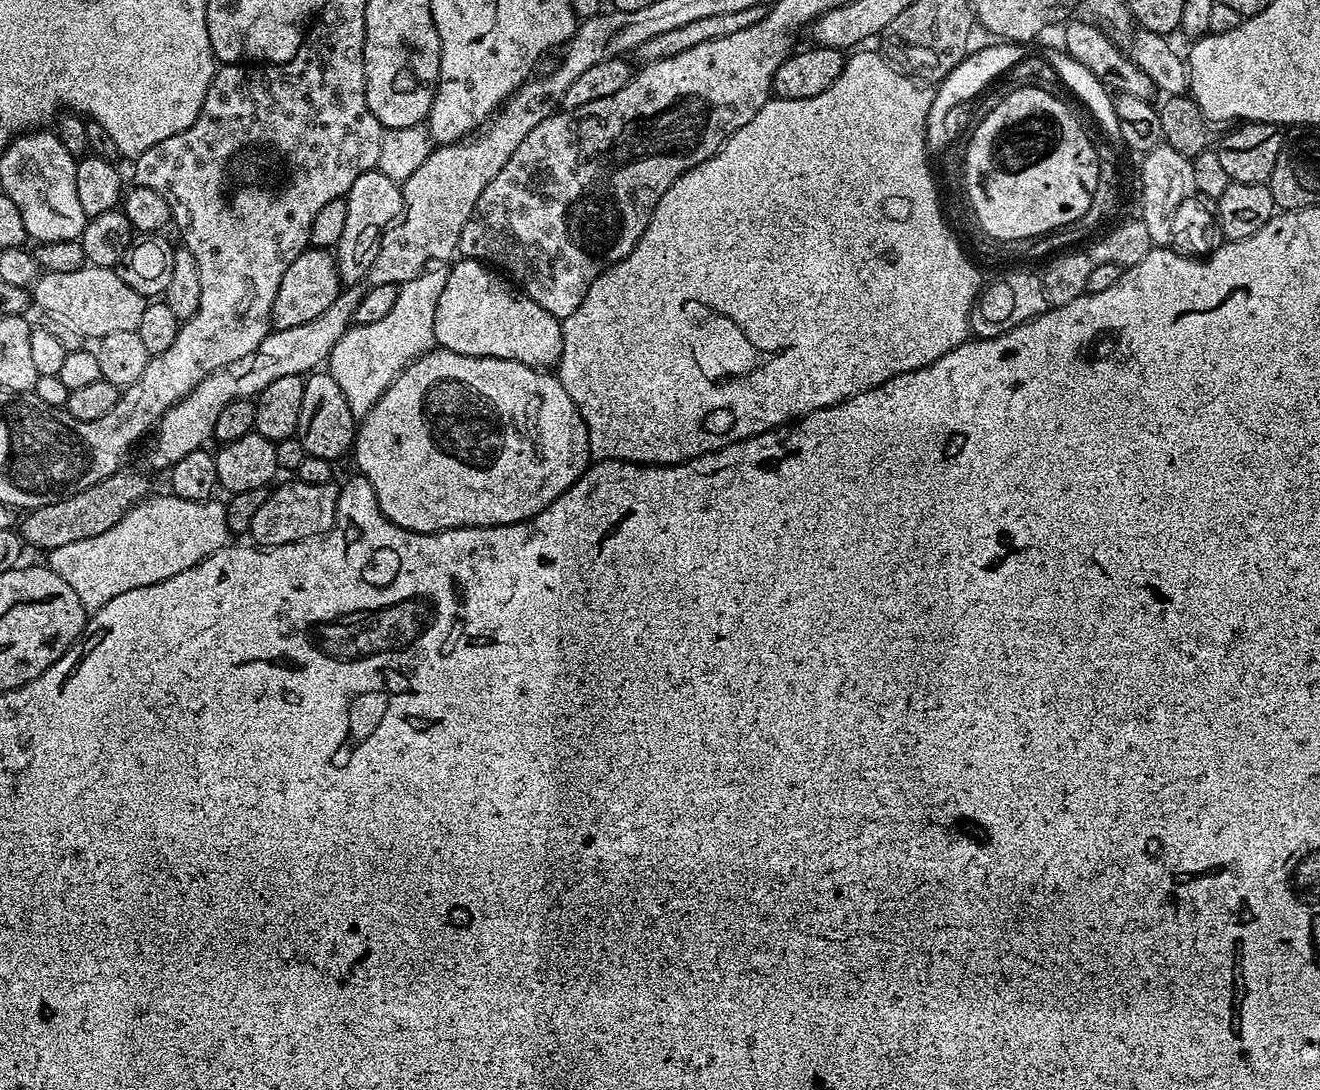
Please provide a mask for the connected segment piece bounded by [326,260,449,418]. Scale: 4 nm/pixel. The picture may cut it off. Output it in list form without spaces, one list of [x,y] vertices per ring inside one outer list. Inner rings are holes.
[[[435,260],[418,278],[399,285],[400,293],[386,318],[373,324],[353,323],[338,338],[338,346],[334,346],[327,358],[326,371],[338,382],[338,390],[346,394],[346,402],[356,417],[364,417],[413,360],[437,347],[434,310],[438,310],[438,298],[446,286],[448,269],[445,261]]]

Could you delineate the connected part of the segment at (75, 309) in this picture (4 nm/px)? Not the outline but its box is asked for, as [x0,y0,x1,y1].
[31,266,146,342]

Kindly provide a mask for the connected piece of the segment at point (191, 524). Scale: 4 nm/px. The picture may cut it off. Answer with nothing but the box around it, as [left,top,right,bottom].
[47,494,229,609]

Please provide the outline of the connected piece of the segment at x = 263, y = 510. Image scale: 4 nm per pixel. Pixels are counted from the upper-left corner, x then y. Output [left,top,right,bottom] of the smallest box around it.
[250,478,339,548]

